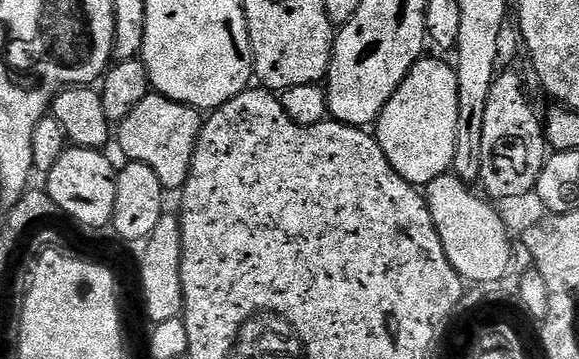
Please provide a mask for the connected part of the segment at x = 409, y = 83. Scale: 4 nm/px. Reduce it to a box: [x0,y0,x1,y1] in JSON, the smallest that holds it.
[375,58,459,186]

